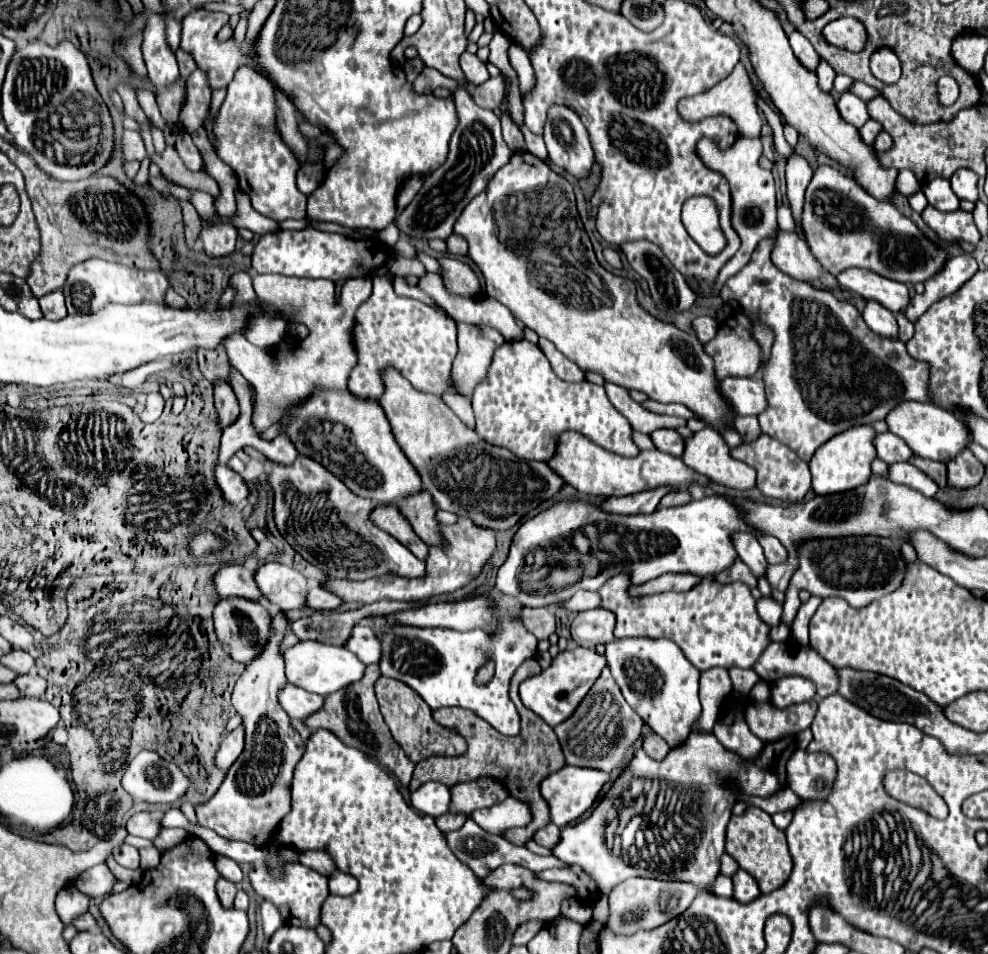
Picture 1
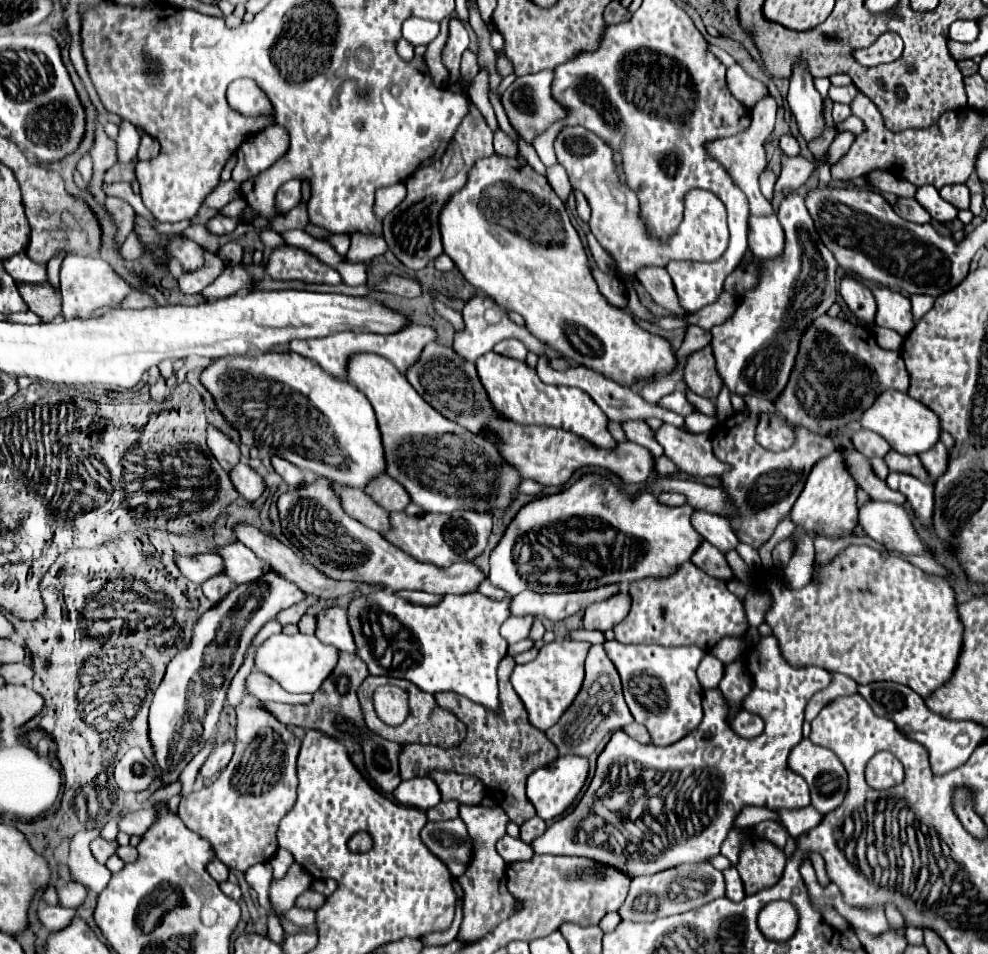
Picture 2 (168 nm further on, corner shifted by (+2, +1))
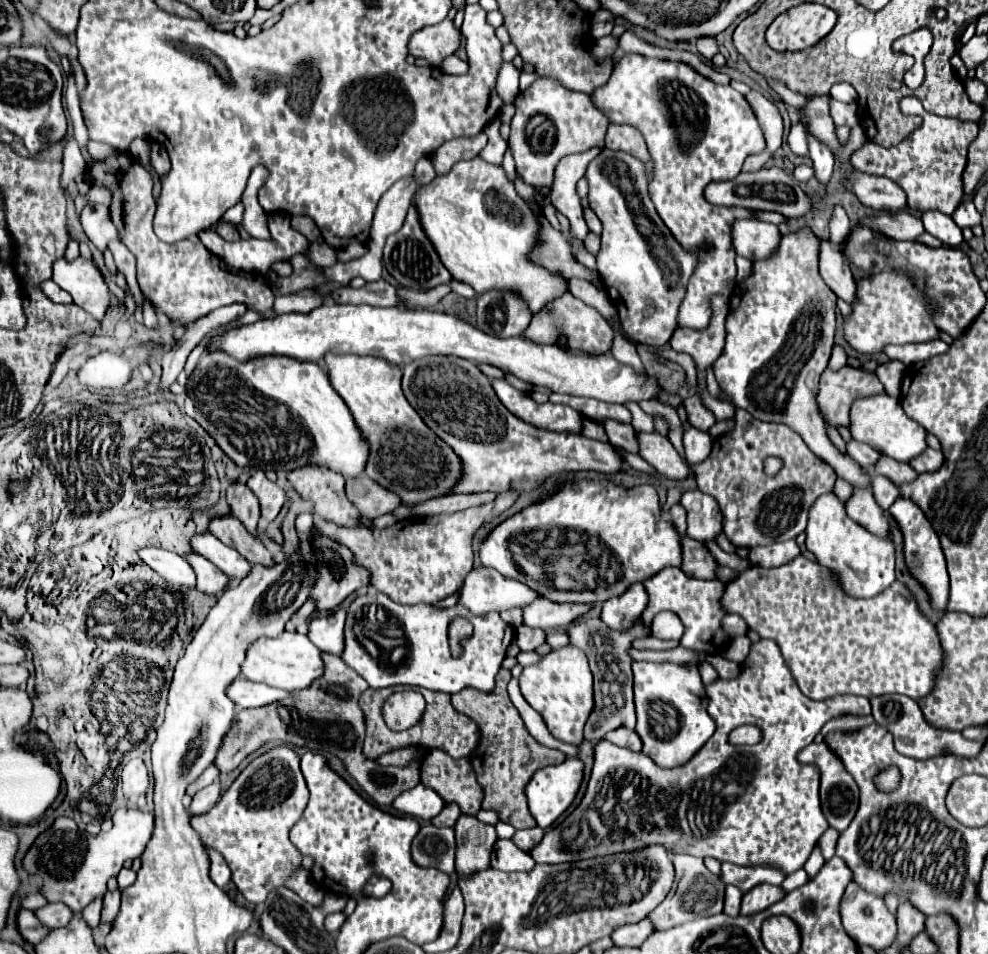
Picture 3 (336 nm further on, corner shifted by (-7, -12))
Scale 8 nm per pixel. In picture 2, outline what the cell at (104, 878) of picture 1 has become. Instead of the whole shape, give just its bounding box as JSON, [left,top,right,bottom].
[58,883,88,907]

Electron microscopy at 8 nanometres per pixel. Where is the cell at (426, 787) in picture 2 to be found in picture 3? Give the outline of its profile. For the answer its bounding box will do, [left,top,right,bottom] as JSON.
[393,784,445,820]

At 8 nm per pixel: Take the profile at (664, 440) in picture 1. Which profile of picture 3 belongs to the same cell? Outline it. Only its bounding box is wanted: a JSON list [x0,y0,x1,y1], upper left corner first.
[601,420,635,452]

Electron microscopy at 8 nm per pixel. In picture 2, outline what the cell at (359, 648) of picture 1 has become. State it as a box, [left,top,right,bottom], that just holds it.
[316,607,356,653]

